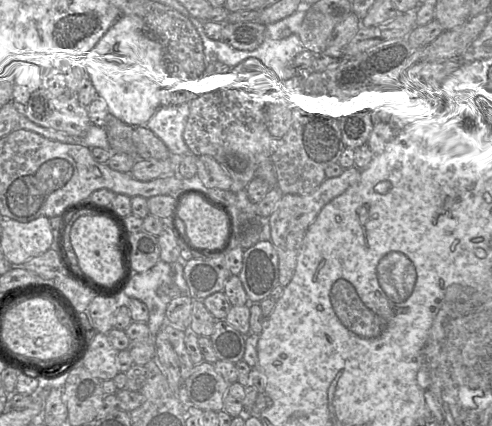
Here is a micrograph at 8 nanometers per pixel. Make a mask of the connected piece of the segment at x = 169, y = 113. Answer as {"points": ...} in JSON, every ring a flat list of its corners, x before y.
{"points":[[189,103,160,106,147,121,146,126,169,149,172,157,180,158,189,149,183,139,183,132,189,116]]}

